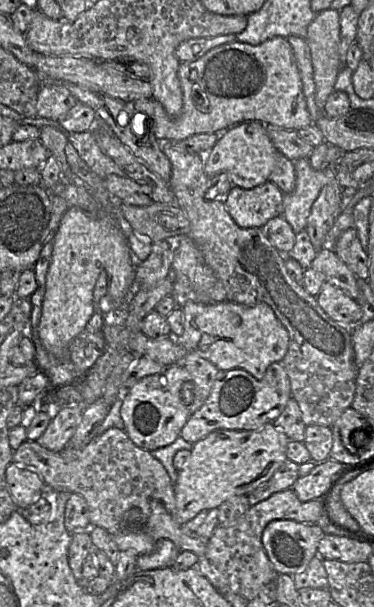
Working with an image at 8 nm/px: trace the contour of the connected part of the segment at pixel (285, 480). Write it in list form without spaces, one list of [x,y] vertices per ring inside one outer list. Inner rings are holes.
[[[286,460],[264,484],[247,494],[250,506],[253,506],[276,492],[292,489],[292,486],[299,478],[299,465],[291,460]]]

